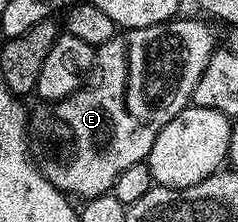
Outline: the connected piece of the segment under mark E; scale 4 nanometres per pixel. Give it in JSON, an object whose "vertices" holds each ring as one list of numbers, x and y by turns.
{"vertices":[[175,17,168,23,151,27,131,27,125,33,115,33,103,47,97,48,93,72,82,88,53,104,54,115,58,118,58,135,62,139,50,143,50,123,46,119,39,121,38,136,32,139,32,151,43,175,56,185,58,191,70,197,79,195,82,201,107,194,124,169,149,156,160,129,191,106,196,81,200,81,216,44,208,24,198,19,182,18]]}

